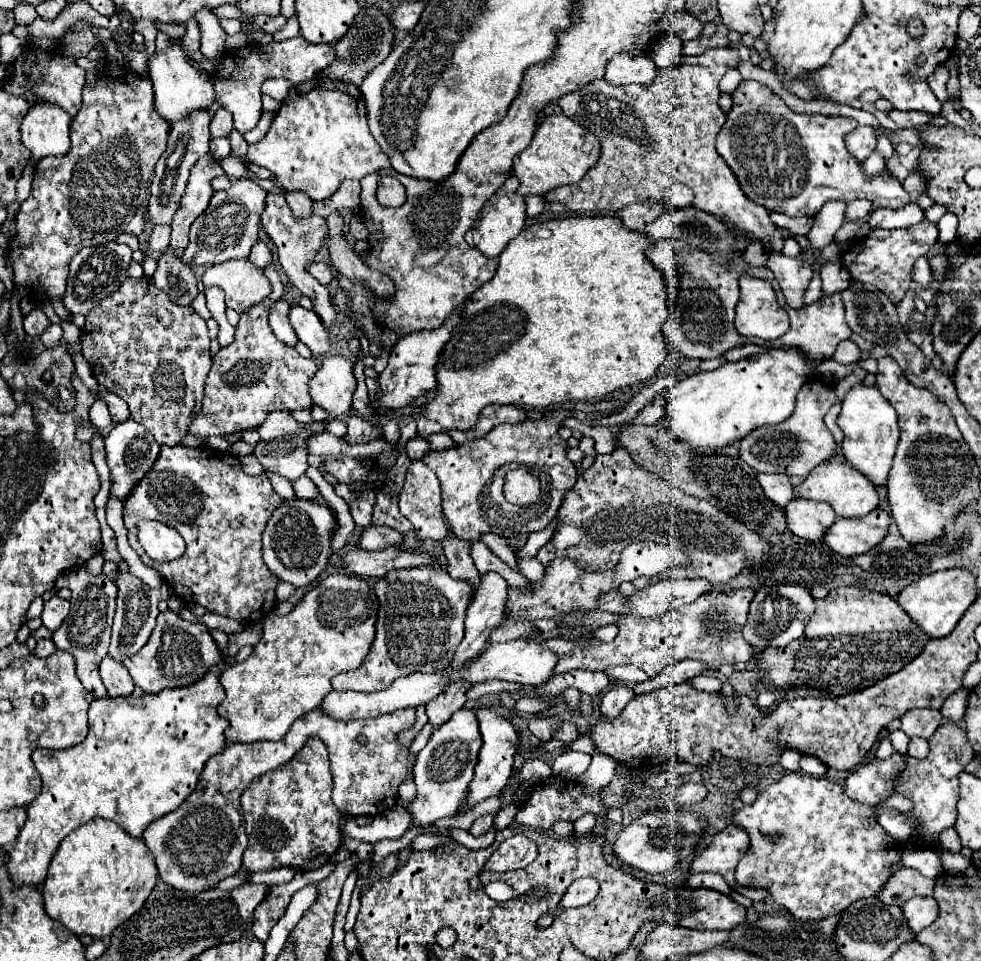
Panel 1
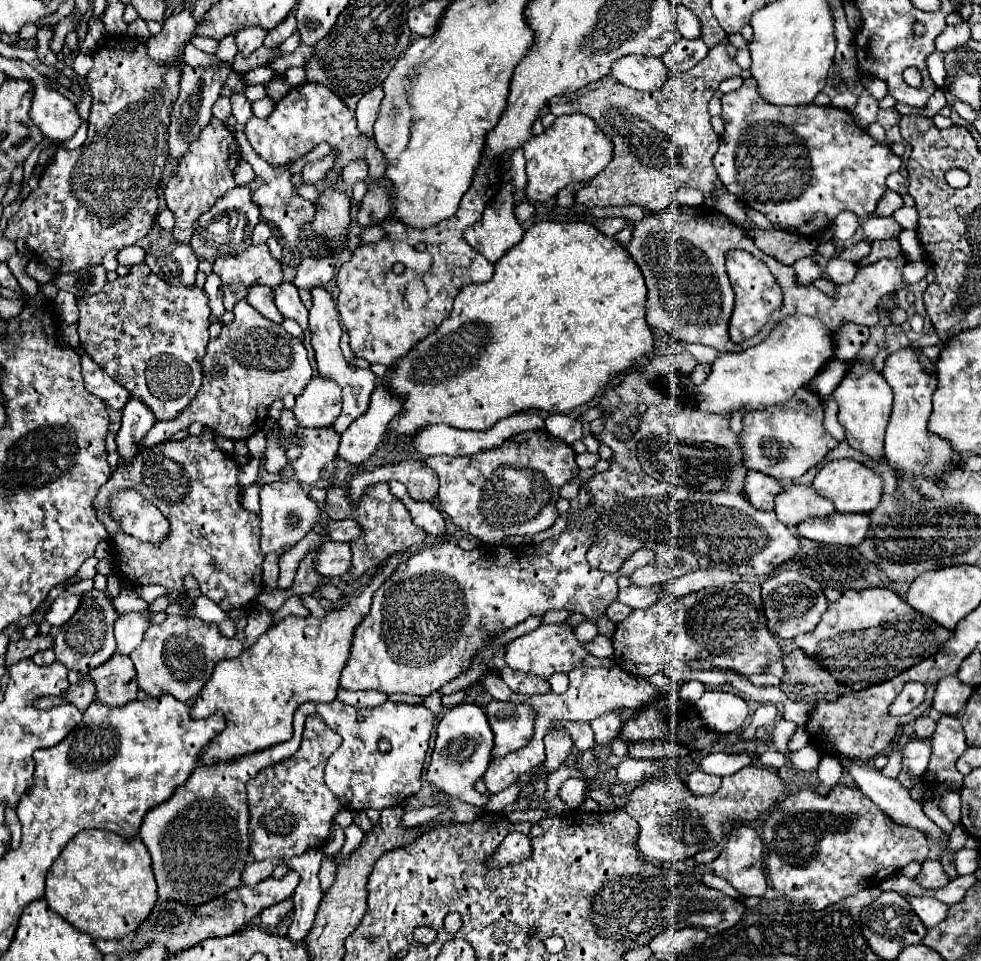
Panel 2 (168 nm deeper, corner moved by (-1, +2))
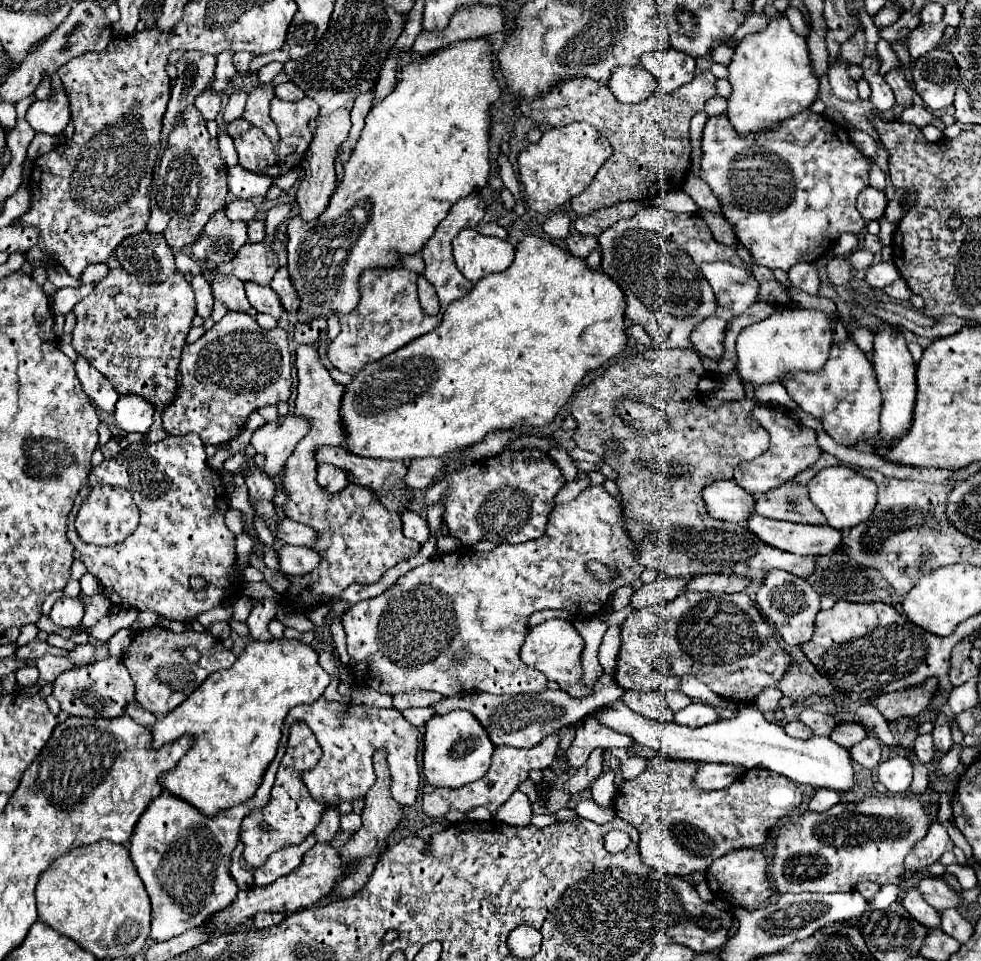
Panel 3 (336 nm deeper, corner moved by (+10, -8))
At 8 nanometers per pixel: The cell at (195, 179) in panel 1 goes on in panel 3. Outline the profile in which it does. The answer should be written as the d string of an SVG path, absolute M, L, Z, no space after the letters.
M195 107L181 111L179 123L167 137L167 147L157 171L157 207L169 213L169 225L163 231L171 249L179 251L197 241L207 219L227 203L227 167L219 155L217 137L211 137L205 119Z

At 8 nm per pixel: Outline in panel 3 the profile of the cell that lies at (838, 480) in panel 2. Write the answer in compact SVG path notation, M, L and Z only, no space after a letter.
M837 465L837 467L827 467L821 469L809 483L809 497L811 501L823 511L823 515L827 517L829 527L835 527L837 531L845 531L851 529L859 523L863 523L865 519L871 517L875 503L877 503L877 485L863 477L861 473L853 471L847 465Z

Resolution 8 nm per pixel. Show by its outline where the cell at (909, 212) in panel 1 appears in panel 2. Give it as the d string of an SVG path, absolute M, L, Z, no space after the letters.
M886 191L886 195L880 199L880 205L876 207L874 215L878 215L878 217L892 217L892 213L896 209L900 209L902 205L904 205L904 201L902 201L902 197L898 193Z

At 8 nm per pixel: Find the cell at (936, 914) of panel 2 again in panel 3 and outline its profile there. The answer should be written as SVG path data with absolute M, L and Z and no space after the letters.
M915 885L909 887L901 903L913 915L913 919L917 919L921 925L931 927L931 929L935 929L935 927L941 925L941 915L921 897L919 887L915 887Z

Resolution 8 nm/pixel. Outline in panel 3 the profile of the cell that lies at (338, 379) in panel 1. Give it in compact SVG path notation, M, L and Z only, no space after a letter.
M285 415L277 423L267 423L251 437L251 445L265 457L263 471L269 477L279 477L287 457L293 453L297 441L309 431L305 417Z

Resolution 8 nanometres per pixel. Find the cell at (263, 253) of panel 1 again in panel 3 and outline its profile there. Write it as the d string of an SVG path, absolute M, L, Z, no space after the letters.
M255 219L249 223L249 243L261 243L265 239L265 219Z

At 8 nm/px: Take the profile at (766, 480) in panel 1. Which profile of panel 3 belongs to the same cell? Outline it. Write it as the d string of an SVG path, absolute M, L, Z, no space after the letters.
M715 481L703 489L703 501L713 519L745 523L753 511L753 495L735 481Z

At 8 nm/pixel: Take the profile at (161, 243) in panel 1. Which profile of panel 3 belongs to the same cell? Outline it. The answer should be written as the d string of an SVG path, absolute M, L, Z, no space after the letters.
M153 207L147 231L151 231L151 233L163 233L165 227L167 227L167 223L169 223L169 215L165 215L159 207Z

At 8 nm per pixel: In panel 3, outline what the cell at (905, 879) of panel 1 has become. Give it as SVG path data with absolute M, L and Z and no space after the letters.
M923 877L919 881L919 889L921 895L925 897L925 901L929 905L933 905L937 911L945 911L945 909L957 909L959 907L959 895L939 877Z

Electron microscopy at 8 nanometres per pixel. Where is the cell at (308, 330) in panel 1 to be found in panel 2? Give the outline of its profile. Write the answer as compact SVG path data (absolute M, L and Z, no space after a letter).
M282 283L274 289L276 307L286 319L294 319L304 331L308 331L308 309L302 305L298 297L298 289L292 283Z

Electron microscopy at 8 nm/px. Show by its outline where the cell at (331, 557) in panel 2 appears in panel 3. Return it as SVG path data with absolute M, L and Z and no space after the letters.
M283 545L277 549L279 569L287 575L305 575L311 569L317 567L319 555L309 547L295 547L295 545Z

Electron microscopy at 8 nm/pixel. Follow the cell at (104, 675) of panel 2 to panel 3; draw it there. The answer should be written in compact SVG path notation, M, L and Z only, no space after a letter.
M111 655L89 663L85 667L69 669L61 673L53 681L53 697L61 703L61 711L73 717L121 717L125 707L135 701L135 687L121 659L113 659Z

